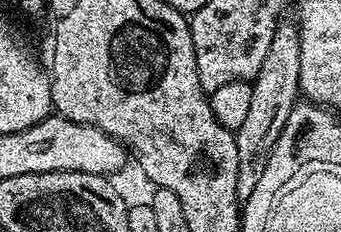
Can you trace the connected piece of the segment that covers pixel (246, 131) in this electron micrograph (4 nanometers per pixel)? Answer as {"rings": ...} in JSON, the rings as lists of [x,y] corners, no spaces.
{"rings":[[[281,20],[276,24],[276,31],[266,51],[266,60],[258,68],[255,78],[251,79],[250,105],[242,128],[234,131],[238,144],[238,196],[241,203],[250,200],[262,172],[266,172],[266,160],[282,136],[282,128],[290,120],[290,112],[296,107],[300,92],[300,28],[295,21]]]}

